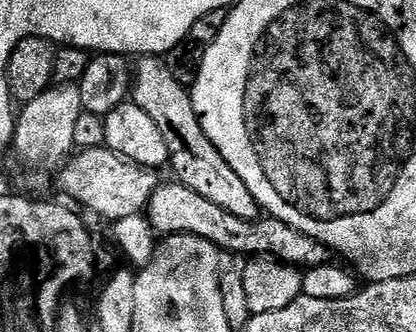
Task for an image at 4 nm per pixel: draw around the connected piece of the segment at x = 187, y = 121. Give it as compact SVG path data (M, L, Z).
M141 56L136 59L133 70L134 83L131 87L132 105L143 108L151 120L163 132L163 140L167 140L169 162L175 173L176 181L199 192L211 204L219 204L219 208L231 212L231 216L239 216L239 220L256 222L262 217L260 204L251 196L251 188L239 180L239 172L223 160L219 148L207 140L207 132L203 132L203 124L195 112L193 95L175 76L171 76L168 61L157 56Z

